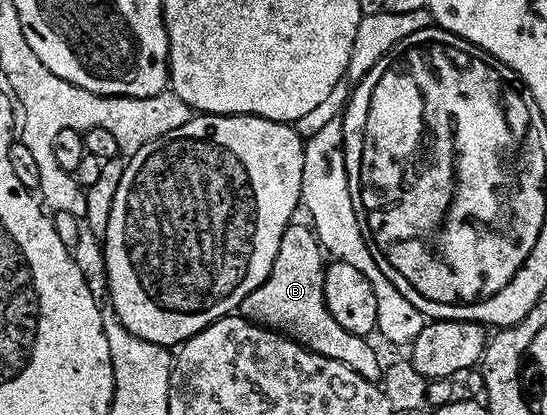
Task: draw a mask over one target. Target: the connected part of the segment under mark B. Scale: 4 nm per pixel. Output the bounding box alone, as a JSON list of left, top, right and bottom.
[239,226,382,384]

